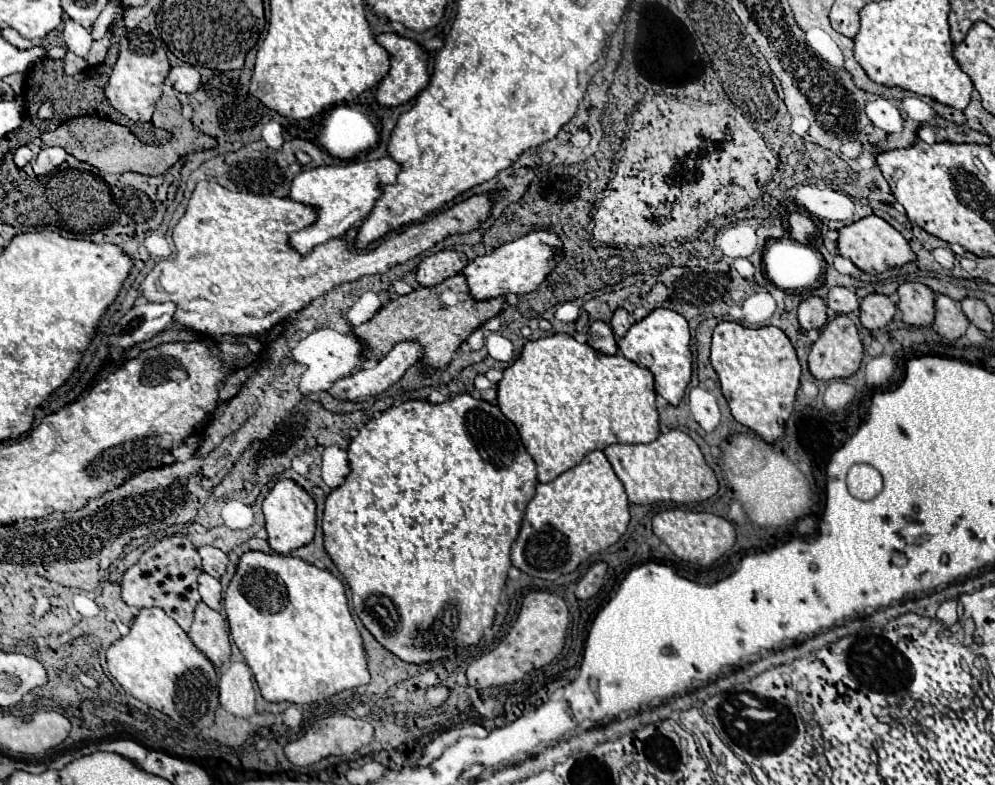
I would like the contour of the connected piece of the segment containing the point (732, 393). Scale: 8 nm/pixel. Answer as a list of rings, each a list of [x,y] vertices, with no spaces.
[[[719,322],[713,330],[711,366],[719,376],[721,392],[729,402],[733,418],[759,434],[767,444],[783,438],[785,422],[795,406],[801,374],[795,348],[785,332],[775,326],[745,328],[737,322]]]

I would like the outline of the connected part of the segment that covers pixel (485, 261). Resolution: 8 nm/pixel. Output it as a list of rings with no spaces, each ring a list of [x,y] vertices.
[[[537,230],[519,240],[501,244],[491,254],[479,256],[463,268],[463,276],[467,278],[469,294],[475,300],[489,300],[491,296],[505,296],[505,294],[527,294],[537,290],[537,286],[547,278],[553,270],[557,260],[561,258],[561,240],[555,234]]]

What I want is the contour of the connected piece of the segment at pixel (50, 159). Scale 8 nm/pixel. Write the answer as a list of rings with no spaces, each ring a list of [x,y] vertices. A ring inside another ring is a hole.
[[[46,147],[40,151],[35,161],[31,162],[37,176],[45,175],[64,163],[67,152],[61,147]]]

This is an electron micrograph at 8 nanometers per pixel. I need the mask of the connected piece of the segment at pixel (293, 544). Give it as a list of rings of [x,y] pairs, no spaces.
[[[279,480],[263,500],[267,542],[275,554],[289,554],[313,540],[315,534],[315,502],[313,498],[297,486],[293,480]]]

